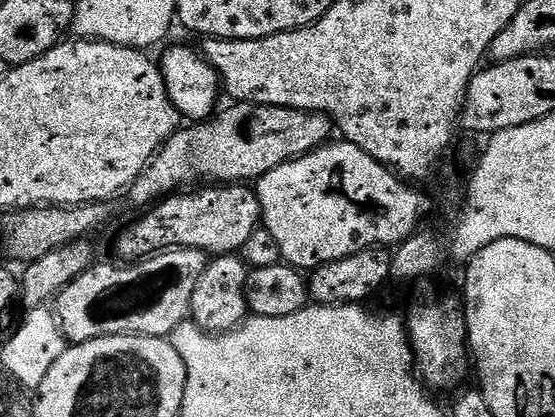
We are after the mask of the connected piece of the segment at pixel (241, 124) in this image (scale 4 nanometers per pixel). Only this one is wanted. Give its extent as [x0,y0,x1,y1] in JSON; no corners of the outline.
[127,103,335,207]

